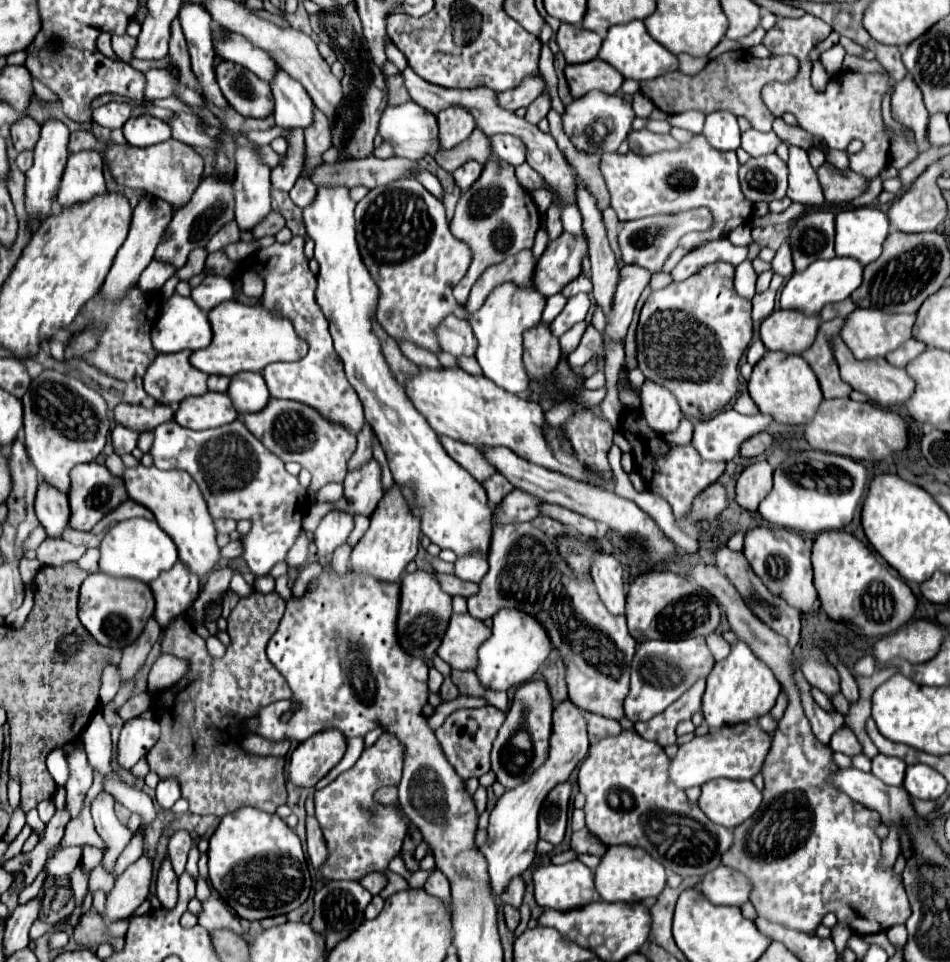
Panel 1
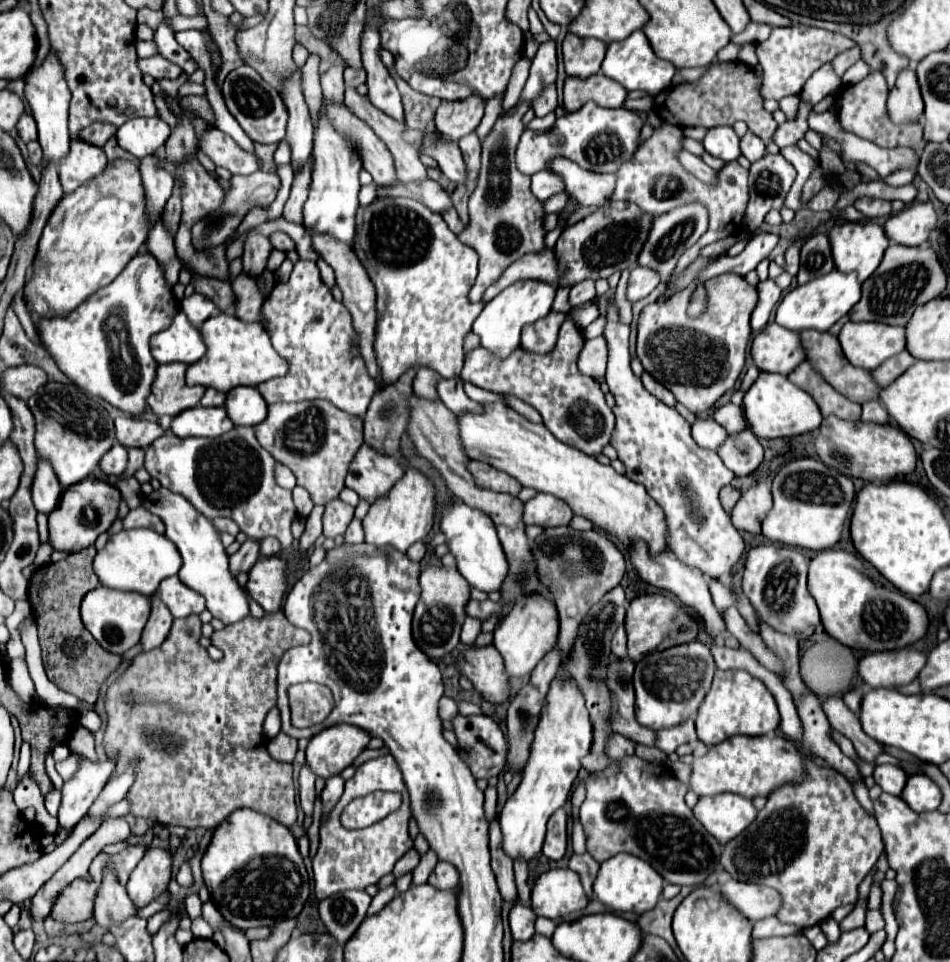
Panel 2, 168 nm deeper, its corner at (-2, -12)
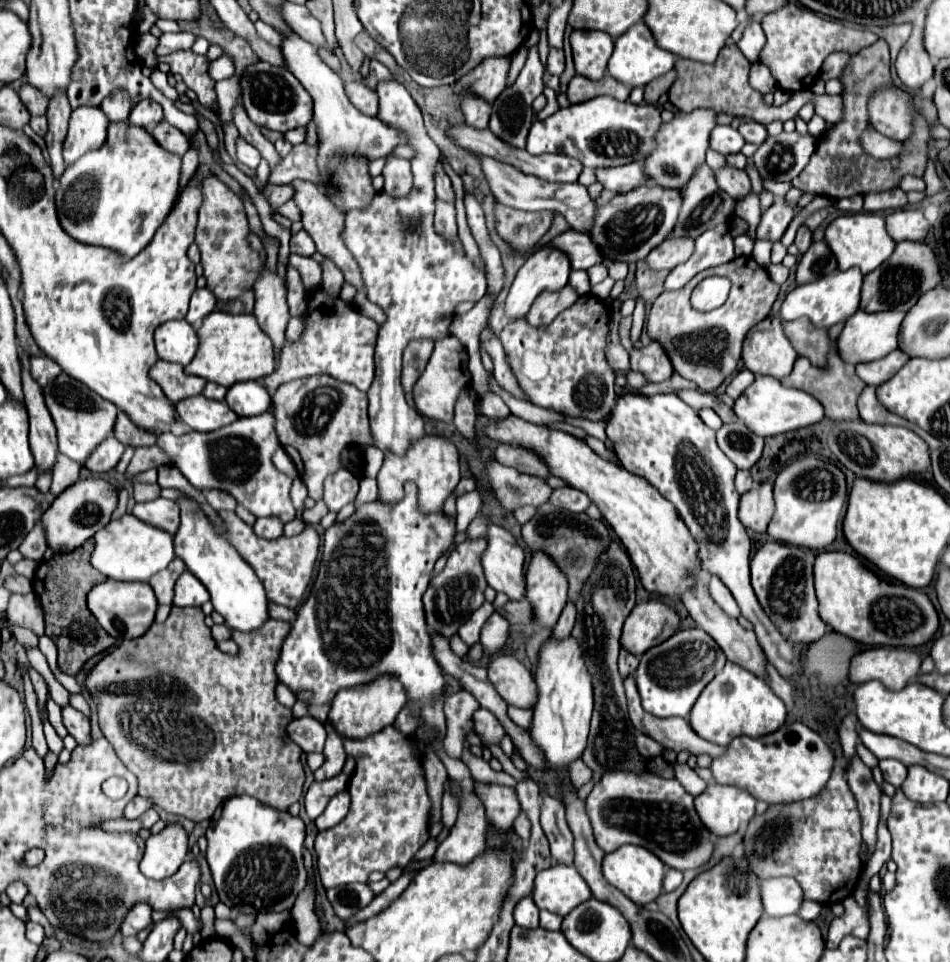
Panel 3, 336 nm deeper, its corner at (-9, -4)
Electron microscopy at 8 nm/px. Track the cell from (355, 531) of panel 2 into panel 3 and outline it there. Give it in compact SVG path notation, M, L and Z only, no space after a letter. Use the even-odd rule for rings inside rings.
M363 478L361 480L361 490L355 498L355 508L367 504L367 502L373 502L373 498L377 498L377 482L371 480L371 478Z

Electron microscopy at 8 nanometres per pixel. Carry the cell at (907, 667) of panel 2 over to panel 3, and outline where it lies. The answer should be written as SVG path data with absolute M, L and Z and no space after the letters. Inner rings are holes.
M879 646L869 648L853 656L851 682L863 684L867 680L879 680L889 690L901 690L909 684L921 666L921 656L911 648Z

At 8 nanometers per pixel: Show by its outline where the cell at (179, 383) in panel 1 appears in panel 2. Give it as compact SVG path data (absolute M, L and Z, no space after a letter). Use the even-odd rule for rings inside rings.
M162 364L156 370L156 378L152 384L152 394L148 396L148 406L156 416L176 416L188 408L198 406L206 388L188 386L184 382L186 364Z

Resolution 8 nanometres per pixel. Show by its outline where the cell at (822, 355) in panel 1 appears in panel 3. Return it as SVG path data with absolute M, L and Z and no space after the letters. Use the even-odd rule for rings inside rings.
M831 356L827 368L817 368L807 358L797 358L793 372L781 382L785 382L785 386L793 386L793 388L799 388L799 390L813 394L823 404L825 416L831 418L831 420L857 420L859 418L857 400L859 400L865 384L855 374L855 366L843 362L841 358Z

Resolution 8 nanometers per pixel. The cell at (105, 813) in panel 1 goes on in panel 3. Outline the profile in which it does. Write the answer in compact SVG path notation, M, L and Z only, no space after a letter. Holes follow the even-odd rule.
M147 902L133 904L121 922L121 934L123 936L137 936L145 926L149 926L151 912L153 912L153 908Z

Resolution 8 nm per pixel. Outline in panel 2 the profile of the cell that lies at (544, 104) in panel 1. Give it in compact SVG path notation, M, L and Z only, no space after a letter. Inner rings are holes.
M556 84L546 86L546 90L542 90L542 94L538 94L538 98L534 100L532 108L536 116L546 116L548 112L552 112L556 108Z

